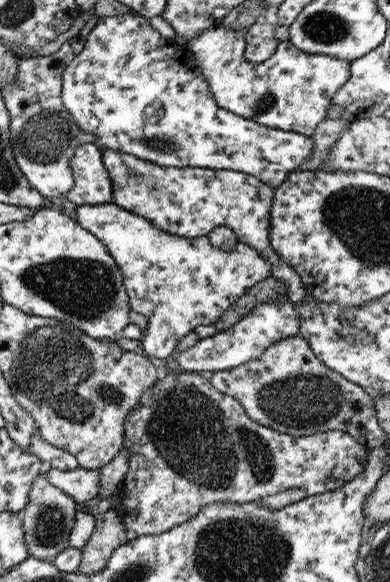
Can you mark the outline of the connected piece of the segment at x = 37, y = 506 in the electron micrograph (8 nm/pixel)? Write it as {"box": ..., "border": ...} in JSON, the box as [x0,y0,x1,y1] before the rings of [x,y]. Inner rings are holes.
{"box":[20,474,77,561],"border":[[[44,474],[36,477],[29,494],[27,507],[20,515],[28,552],[31,557],[51,561],[55,555],[70,546],[69,535],[74,526],[77,507],[75,499],[64,494],[59,488],[52,486]]]}

